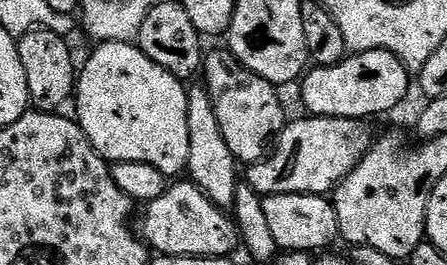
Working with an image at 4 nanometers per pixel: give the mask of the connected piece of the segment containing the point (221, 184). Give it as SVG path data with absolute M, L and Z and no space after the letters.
M191 85L188 90L188 164L185 173L215 206L233 207L236 188L240 184L240 166L232 152L228 152L228 144L224 144L220 120L216 120L216 108L212 108L212 100L201 85Z

